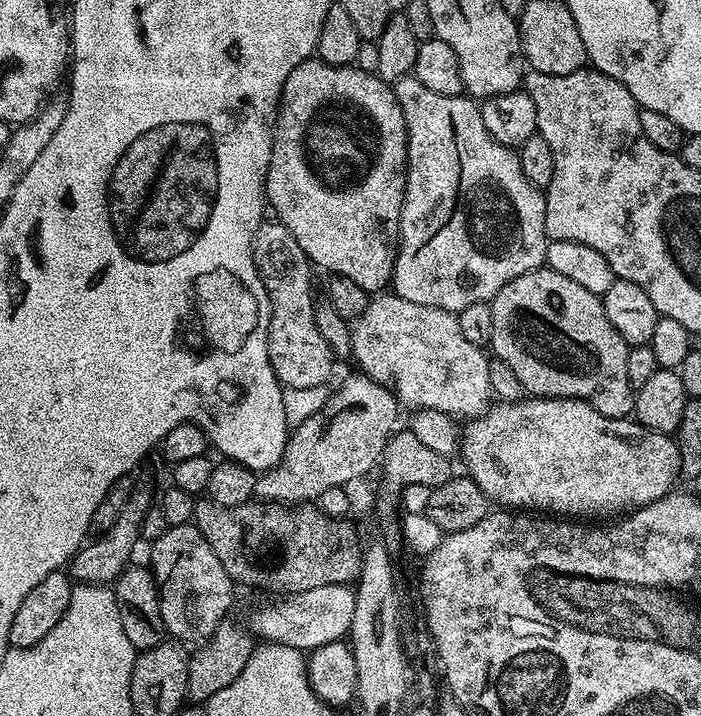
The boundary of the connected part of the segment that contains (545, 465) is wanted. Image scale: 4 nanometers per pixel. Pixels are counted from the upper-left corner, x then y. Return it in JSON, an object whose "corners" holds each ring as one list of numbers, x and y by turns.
{"corners":[[525,398,519,402,496,402,487,412,467,421,463,425,460,438,459,455,464,456,464,464,468,467,466,476,481,488,493,505,503,506,508,510,531,510,536,514,555,514,560,518,588,518,584,516,608,516,604,518,620,518,629,512,646,506,650,502,658,502,658,498,667,496,677,487,676,480,680,476,680,459,676,449,675,439,667,432,655,432,643,428,632,418,619,420,606,414,598,414,594,406,584,400,549,400,547,398]]}

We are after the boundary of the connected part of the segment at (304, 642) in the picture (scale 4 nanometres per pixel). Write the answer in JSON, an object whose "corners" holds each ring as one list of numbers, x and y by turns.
{"corners":[[347,584,319,586,281,600,284,600,281,604,272,604,252,616,251,631,261,641,311,650,335,640,344,640,351,633,356,592]]}

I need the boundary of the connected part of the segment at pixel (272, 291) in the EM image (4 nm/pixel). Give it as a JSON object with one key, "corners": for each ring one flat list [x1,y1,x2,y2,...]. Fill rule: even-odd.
{"corners":[[261,222,252,239,252,257,270,300,272,313,268,327,267,356,271,359,274,374,284,388,327,385,334,357,315,325,317,305,312,302,314,268,307,254,284,224]]}

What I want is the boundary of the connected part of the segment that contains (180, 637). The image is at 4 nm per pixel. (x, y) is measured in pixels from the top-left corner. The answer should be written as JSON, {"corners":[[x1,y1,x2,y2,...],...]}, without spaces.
{"corners":[[192,522,169,526,162,538,151,541,150,548,150,567,160,592,160,609,167,635,180,642,209,640,216,627,225,623,227,616,224,615,232,604,234,583,226,567]]}

